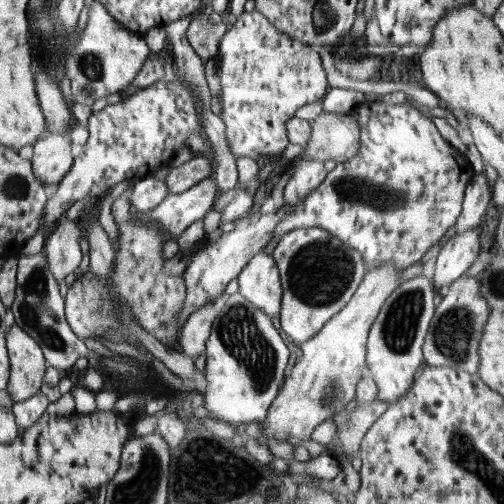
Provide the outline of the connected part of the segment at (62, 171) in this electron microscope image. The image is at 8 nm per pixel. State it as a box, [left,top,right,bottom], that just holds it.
[32,131,74,185]

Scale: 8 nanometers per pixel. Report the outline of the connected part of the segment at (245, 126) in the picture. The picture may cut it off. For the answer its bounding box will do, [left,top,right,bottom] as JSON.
[215,9,330,162]

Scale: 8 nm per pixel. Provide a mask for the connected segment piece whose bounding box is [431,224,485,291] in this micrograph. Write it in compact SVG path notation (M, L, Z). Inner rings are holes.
M481 224L446 241L440 249L431 278L436 291L442 286L450 286L472 266L480 253L479 238L484 231L485 228Z

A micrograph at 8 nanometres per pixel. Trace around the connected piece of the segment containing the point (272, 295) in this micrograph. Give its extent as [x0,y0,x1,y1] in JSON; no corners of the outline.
[239,248,282,318]

